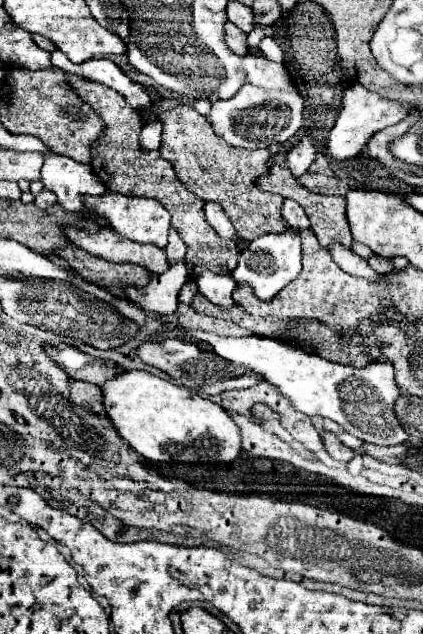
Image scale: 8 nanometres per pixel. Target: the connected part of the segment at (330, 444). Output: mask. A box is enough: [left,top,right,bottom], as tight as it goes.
[321,432,355,462]

